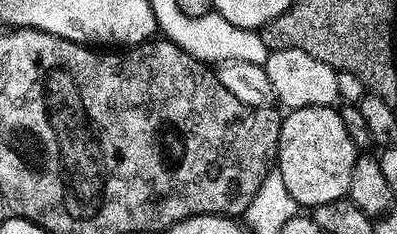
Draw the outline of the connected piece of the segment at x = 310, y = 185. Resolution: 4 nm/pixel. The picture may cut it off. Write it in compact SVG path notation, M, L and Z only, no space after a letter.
M307 107L302 110L291 110L288 115L284 119L277 160L278 172L283 175L286 188L292 197L304 209L315 209L347 198L351 194L354 167L357 165L360 151L352 142L339 110L333 107Z

